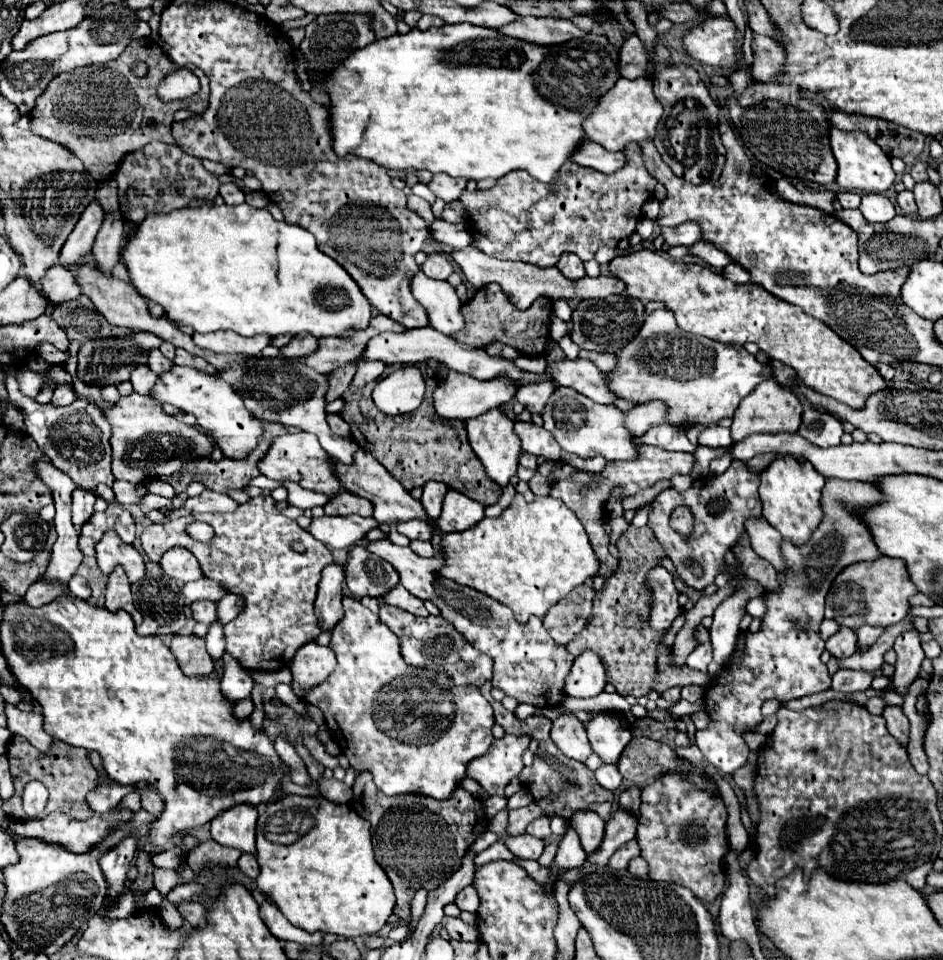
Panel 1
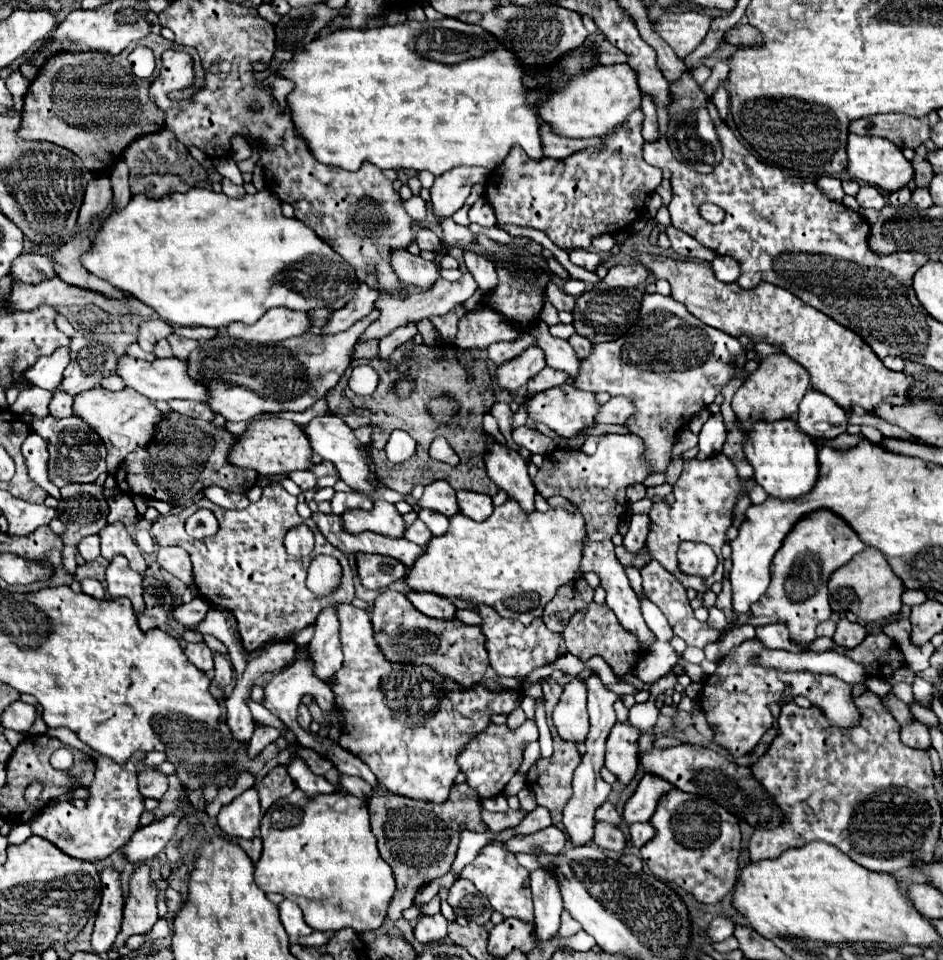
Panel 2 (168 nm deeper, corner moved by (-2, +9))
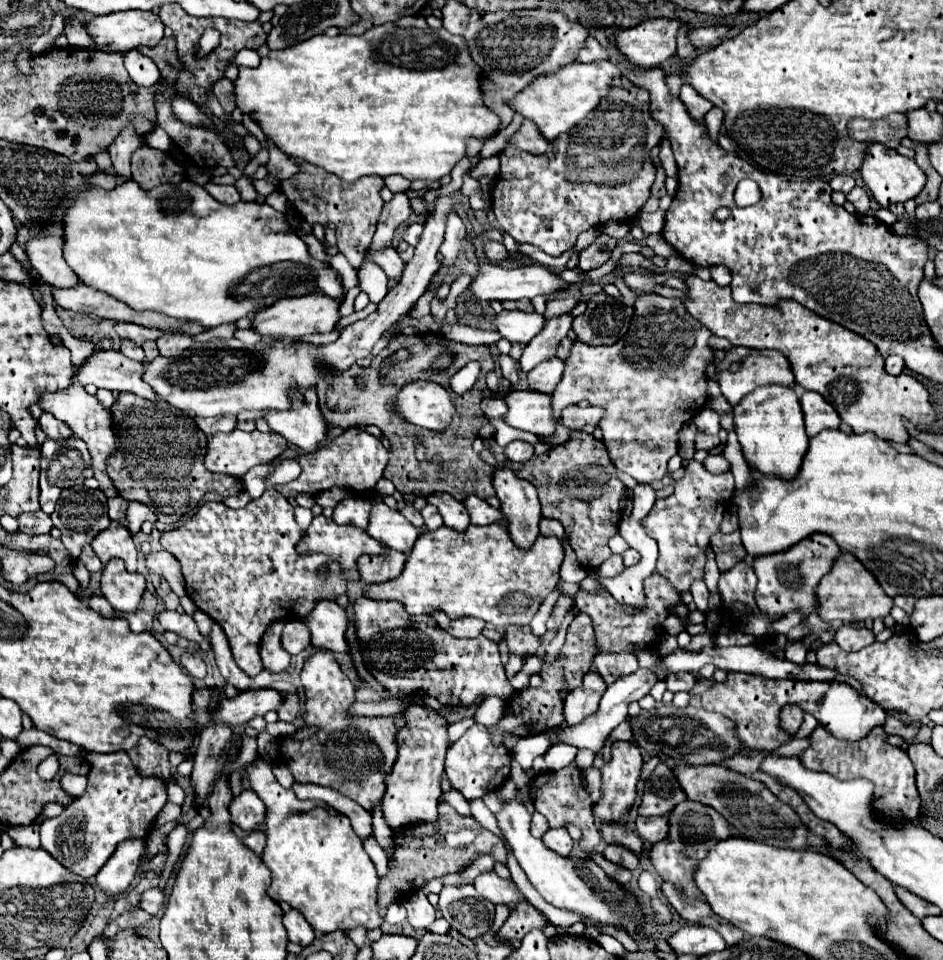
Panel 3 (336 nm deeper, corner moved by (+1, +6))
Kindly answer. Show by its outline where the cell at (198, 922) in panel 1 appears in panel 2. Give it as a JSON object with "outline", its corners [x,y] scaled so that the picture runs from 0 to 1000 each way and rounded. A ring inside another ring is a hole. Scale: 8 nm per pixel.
{"outline":[[[177,925],[177,927],[175,927],[175,942],[177,942],[179,950],[186,952],[186,950],[194,944],[194,935],[192,935],[192,931],[186,929],[183,925]]]}

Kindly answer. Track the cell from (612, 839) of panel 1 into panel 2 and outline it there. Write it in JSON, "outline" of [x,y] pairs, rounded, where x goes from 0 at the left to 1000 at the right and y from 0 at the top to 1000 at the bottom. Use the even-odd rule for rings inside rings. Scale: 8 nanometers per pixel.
{"outline":[[[684,806],[682,813],[678,815],[673,827],[665,833],[661,854],[663,858],[673,858],[673,856],[688,856],[690,850],[695,848],[695,840],[707,823],[714,823],[712,815],[705,815],[703,810],[695,806]]]}

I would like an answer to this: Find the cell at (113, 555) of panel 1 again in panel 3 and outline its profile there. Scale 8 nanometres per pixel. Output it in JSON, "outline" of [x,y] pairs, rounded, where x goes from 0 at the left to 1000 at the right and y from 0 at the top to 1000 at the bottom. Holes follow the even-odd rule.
{"outline":[[[123,543],[117,545],[110,555],[104,555],[104,559],[98,564],[98,572],[106,580],[108,586],[115,586],[119,580],[125,580],[134,586],[136,595],[144,595],[144,568],[140,564],[140,557],[136,551]]]}

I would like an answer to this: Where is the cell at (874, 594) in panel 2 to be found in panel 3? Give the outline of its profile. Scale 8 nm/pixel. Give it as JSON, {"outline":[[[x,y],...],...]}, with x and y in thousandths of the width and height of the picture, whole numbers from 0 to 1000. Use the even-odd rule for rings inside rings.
{"outline":[[[893,576],[887,582],[887,589],[880,597],[876,597],[865,611],[870,626],[870,645],[876,649],[903,649],[903,647],[927,647],[944,641],[948,632],[946,622],[942,622],[929,601],[908,582],[903,576]]]}

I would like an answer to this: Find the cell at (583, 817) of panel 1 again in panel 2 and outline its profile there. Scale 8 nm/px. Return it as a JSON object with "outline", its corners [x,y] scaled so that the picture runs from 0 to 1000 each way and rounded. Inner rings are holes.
{"outline":[[[642,856],[631,858],[631,873],[629,875],[631,875],[633,881],[650,885],[650,888],[659,888],[665,881],[663,869],[654,860],[648,860],[648,858],[642,858]]]}

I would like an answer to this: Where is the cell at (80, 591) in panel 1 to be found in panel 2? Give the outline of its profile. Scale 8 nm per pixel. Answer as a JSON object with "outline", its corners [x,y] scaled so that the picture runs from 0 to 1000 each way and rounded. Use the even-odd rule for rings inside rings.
{"outline":[[[88,604],[86,606],[86,615],[90,617],[90,619],[94,619],[94,621],[99,621],[99,623],[111,623],[111,615],[109,615],[109,610],[103,606],[103,604]]]}

